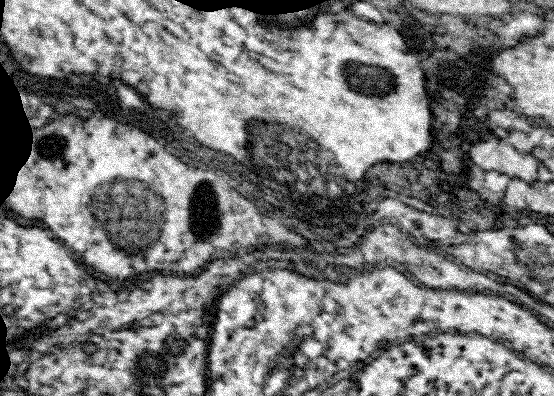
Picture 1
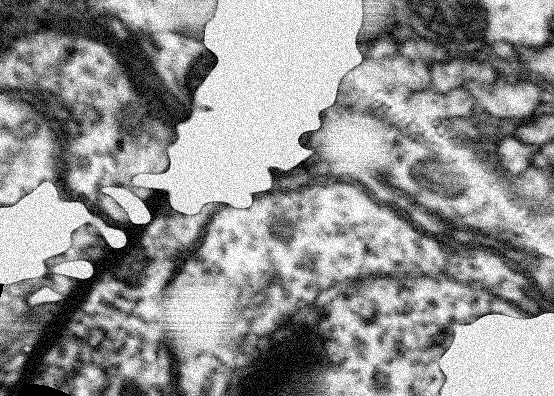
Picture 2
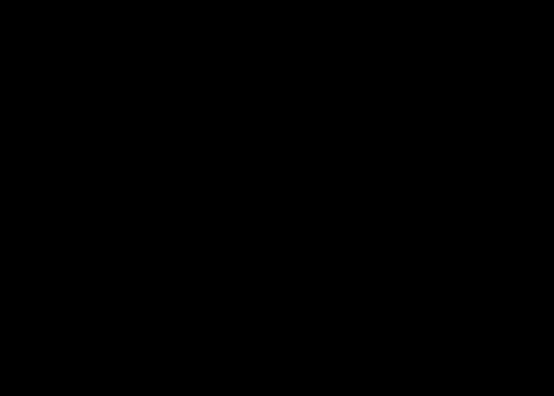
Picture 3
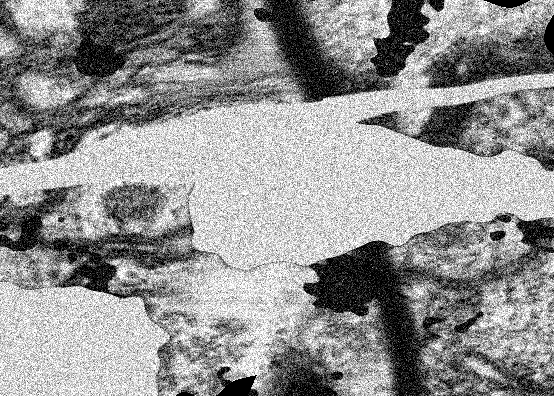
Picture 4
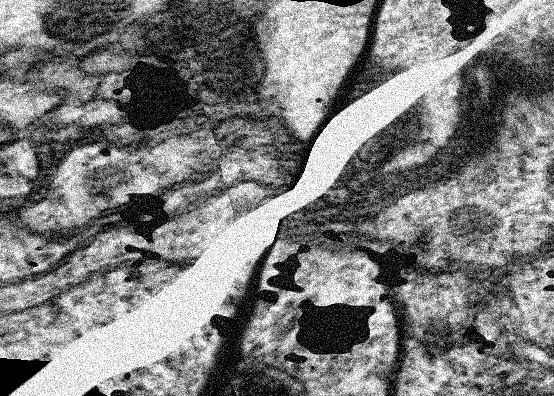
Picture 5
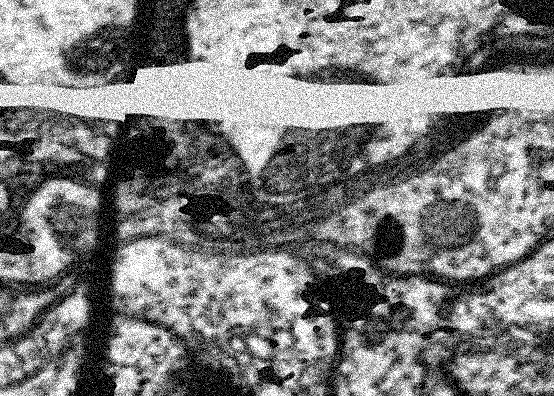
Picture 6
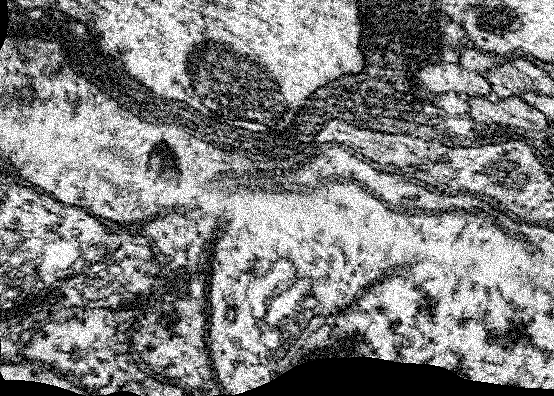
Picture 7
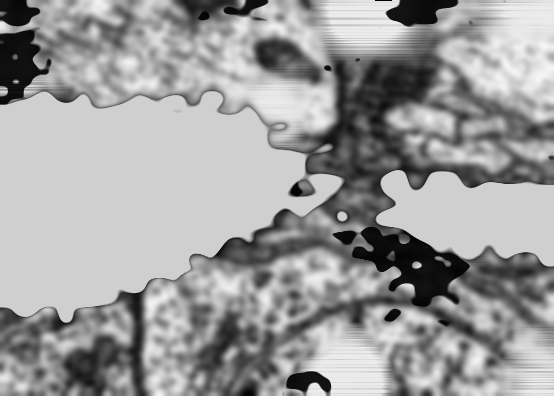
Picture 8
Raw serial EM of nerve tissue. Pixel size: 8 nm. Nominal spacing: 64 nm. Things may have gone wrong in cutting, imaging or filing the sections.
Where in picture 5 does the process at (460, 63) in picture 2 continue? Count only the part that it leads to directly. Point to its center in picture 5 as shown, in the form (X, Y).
(60, 73)

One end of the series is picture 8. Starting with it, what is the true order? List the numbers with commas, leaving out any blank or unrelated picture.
8, 1, 7, 6, 5, 4, 2

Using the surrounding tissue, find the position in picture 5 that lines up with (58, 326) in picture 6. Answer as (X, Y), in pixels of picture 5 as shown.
(80, 266)

